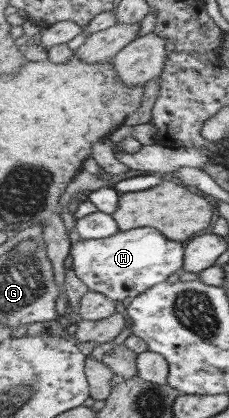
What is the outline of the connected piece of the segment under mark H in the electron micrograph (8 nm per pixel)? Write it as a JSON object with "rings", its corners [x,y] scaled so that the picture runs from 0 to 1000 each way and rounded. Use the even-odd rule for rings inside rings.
{"rings":[[[664,543],[590,545],[563,553],[524,553],[498,565],[428,572],[349,572],[310,586],[306,612],[314,636],[332,658],[384,682],[393,696],[454,701],[489,718],[541,718],[568,708],[576,715],[646,696],[664,684],[681,684],[742,665],[760,651],[777,651],[803,636],[803,584],[786,577],[751,574],[699,550]]]}

